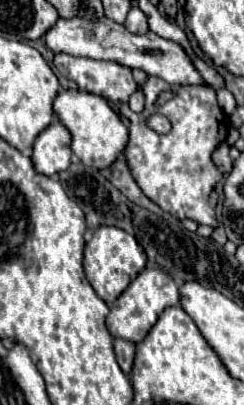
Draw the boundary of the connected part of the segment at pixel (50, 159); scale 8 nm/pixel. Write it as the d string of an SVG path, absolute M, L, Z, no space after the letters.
M51 123L45 131L39 133L33 145L33 167L37 173L53 177L69 167L71 149L69 149L69 131L59 123Z

